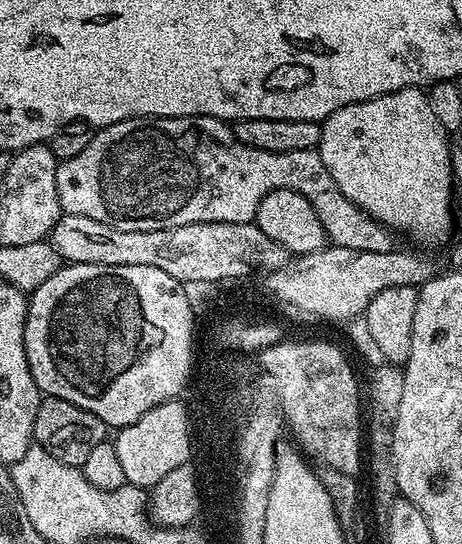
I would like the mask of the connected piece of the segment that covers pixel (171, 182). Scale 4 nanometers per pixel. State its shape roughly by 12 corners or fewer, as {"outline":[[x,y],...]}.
{"outline":[[213,116],[114,122],[56,166],[63,215],[250,224],[274,190],[329,245],[393,251],[319,151]]}

